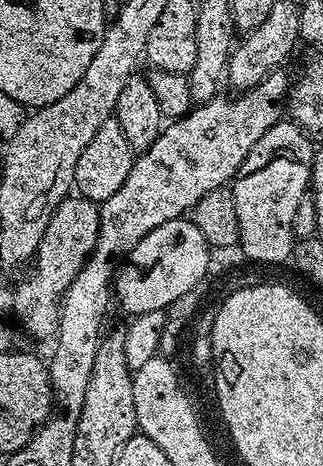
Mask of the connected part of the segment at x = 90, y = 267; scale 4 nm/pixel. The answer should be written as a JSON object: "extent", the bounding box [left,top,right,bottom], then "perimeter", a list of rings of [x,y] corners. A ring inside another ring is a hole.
{"extent":[29,71,291,449],"perimeter":[[[278,71],[272,73],[267,79],[263,79],[255,87],[244,90],[240,94],[241,97],[237,102],[233,101],[224,101],[224,96],[218,95],[213,98],[212,101],[206,101],[204,103],[198,104],[196,107],[190,108],[189,112],[183,117],[179,117],[173,120],[170,120],[168,124],[162,128],[161,134],[155,139],[155,143],[151,143],[151,147],[147,150],[144,150],[134,160],[133,166],[131,167],[131,175],[127,175],[127,183],[123,183],[123,187],[119,187],[119,191],[115,191],[115,195],[111,195],[111,199],[100,202],[99,208],[101,210],[101,226],[99,227],[99,235],[97,236],[97,246],[93,248],[93,253],[85,260],[85,266],[79,271],[79,275],[75,277],[72,283],[69,285],[69,290],[63,295],[63,302],[65,301],[63,307],[60,306],[59,309],[59,326],[57,332],[57,340],[59,339],[59,349],[53,359],[50,360],[50,381],[53,385],[54,396],[57,402],[57,407],[62,415],[59,413],[50,416],[50,418],[40,427],[37,433],[34,434],[32,440],[29,442],[29,446],[33,449],[57,449],[57,445],[65,445],[65,449],[73,449],[74,445],[74,435],[77,433],[77,423],[78,419],[81,417],[81,411],[83,407],[83,400],[86,398],[87,387],[90,385],[91,371],[94,370],[95,357],[98,355],[98,349],[101,346],[103,340],[103,330],[106,328],[105,325],[105,312],[109,309],[109,301],[111,305],[111,298],[115,293],[115,278],[117,275],[117,270],[122,264],[123,259],[128,258],[129,252],[134,249],[140,241],[144,239],[145,236],[149,234],[155,227],[159,227],[163,223],[167,223],[168,220],[175,220],[177,218],[184,218],[187,211],[192,210],[193,206],[199,203],[199,199],[203,198],[203,195],[206,195],[207,191],[212,191],[215,188],[221,186],[228,186],[230,182],[234,180],[240,174],[241,164],[243,159],[247,159],[247,155],[251,151],[251,147],[255,147],[255,143],[259,143],[259,139],[263,139],[263,131],[267,131],[274,123],[279,120],[282,120],[283,117],[283,102],[286,100],[287,94],[291,88],[291,77],[285,74],[285,71]]]}

